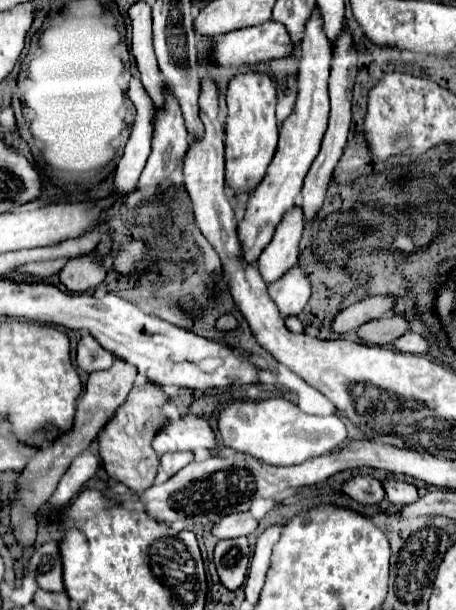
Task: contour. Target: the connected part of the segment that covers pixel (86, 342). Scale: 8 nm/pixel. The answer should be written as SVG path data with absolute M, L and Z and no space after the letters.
M84 332L80 342L78 342L78 348L76 348L76 364L78 368L82 368L84 372L96 372L96 370L104 370L104 368L110 368L114 364L114 356L100 348L100 344L94 340L92 334Z

